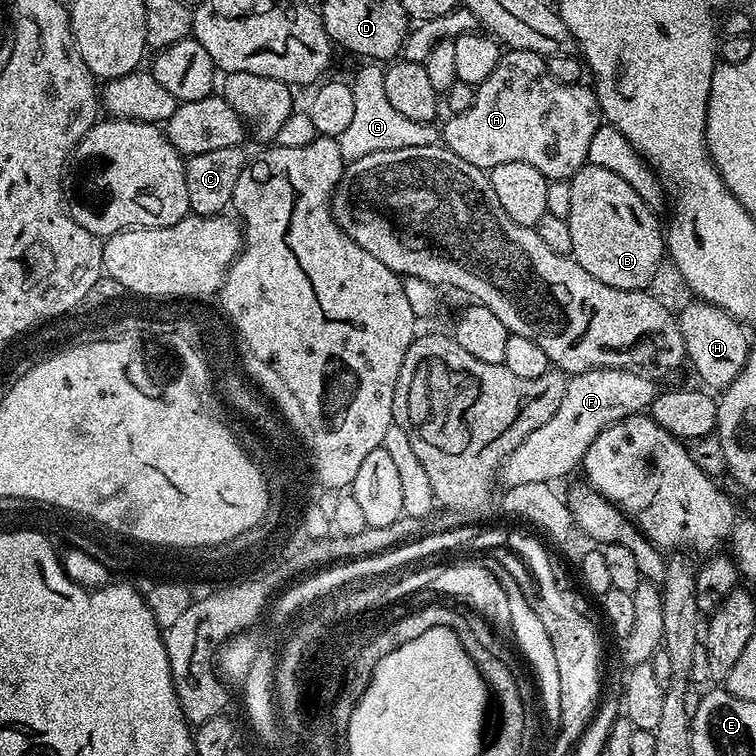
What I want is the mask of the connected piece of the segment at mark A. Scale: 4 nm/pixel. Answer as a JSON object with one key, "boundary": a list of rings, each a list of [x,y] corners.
{"boundary":[[[508,50],[500,57],[500,65],[490,74],[490,78],[486,78],[475,89],[476,100],[472,104],[470,110],[466,112],[457,112],[449,115],[448,121],[445,122],[444,128],[442,124],[442,140],[443,143],[454,154],[458,154],[458,158],[466,158],[466,162],[470,162],[474,166],[491,170],[494,166],[498,166],[502,162],[510,162],[511,160],[526,160],[529,162],[539,161],[539,156],[544,152],[544,132],[552,132],[552,172],[550,176],[552,180],[571,181],[572,176],[580,168],[588,163],[588,151],[590,150],[590,141],[593,140],[594,134],[599,130],[602,123],[602,113],[600,111],[600,103],[596,97],[595,91],[591,87],[584,88],[583,83],[578,84],[560,84],[554,78],[554,74],[548,72],[548,61],[543,56],[534,54],[533,52],[518,52]]]}

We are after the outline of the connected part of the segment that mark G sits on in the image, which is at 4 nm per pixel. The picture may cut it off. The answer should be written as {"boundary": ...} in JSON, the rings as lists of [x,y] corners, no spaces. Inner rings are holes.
{"boundary":[[[368,62],[363,66],[365,68],[358,69],[356,77],[350,80],[354,90],[354,118],[338,138],[345,162],[366,158],[366,154],[375,152],[393,152],[406,146],[430,146],[437,143],[438,128],[435,123],[414,122],[390,106],[390,98],[386,98],[384,68],[376,62]]]}

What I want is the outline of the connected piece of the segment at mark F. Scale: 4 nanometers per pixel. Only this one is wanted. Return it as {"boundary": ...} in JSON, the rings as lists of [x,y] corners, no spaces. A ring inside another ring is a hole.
{"boundary":[[[595,368],[593,372],[581,372],[573,375],[568,381],[566,398],[562,398],[562,406],[558,406],[558,414],[534,430],[534,434],[526,437],[515,450],[504,459],[498,469],[498,480],[504,483],[505,489],[514,486],[525,485],[526,483],[552,484],[563,476],[568,476],[572,471],[579,469],[584,463],[586,450],[590,450],[590,442],[598,438],[602,430],[610,425],[616,424],[619,420],[625,420],[627,416],[634,416],[643,413],[651,405],[658,395],[657,381],[647,374],[641,374],[627,368]]]}

